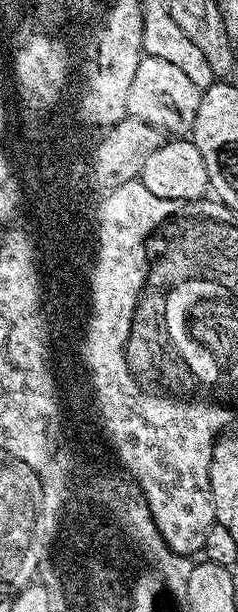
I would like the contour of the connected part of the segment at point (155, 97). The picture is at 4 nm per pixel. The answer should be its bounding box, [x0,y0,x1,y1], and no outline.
[127,55,202,134]

